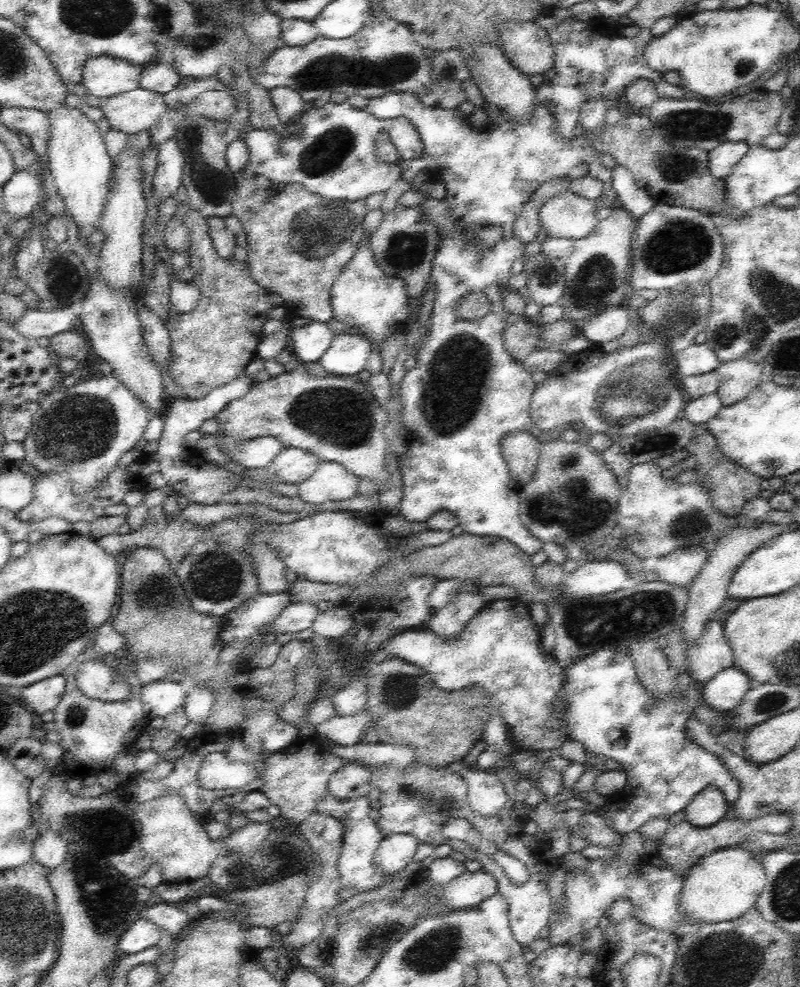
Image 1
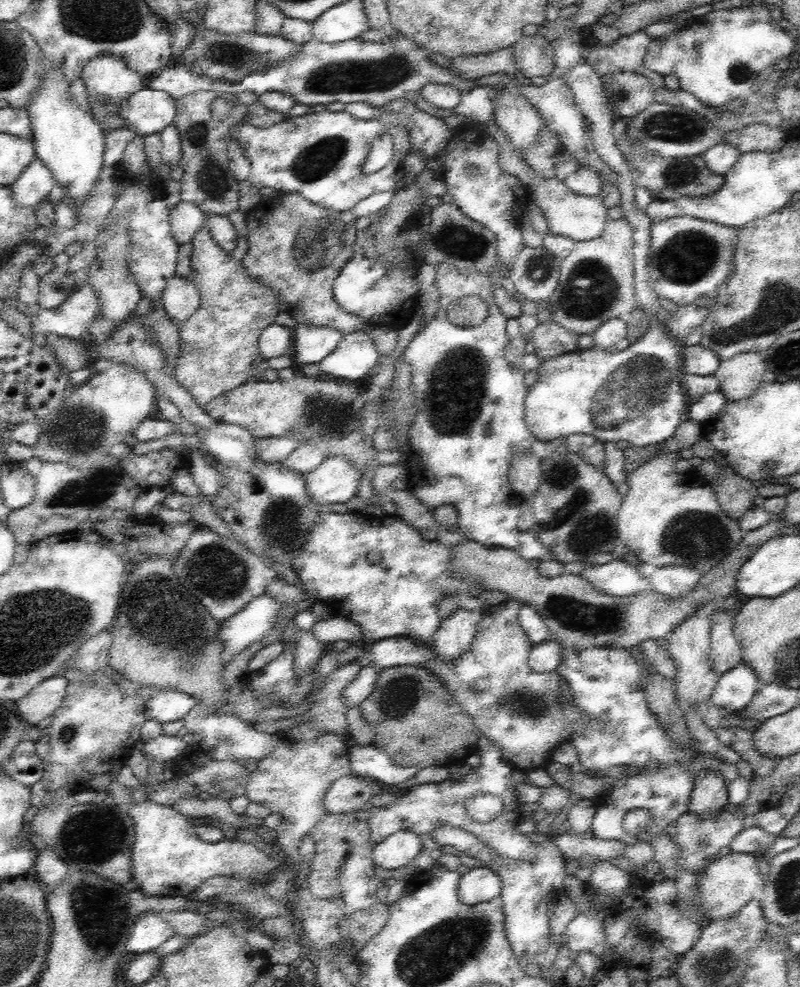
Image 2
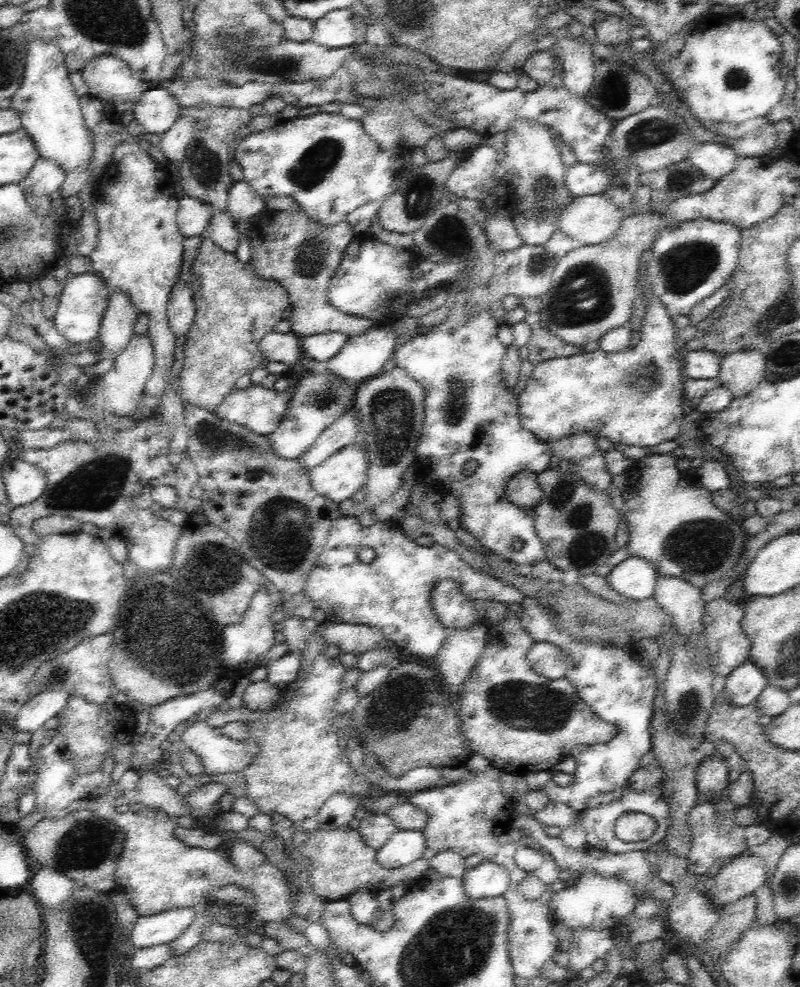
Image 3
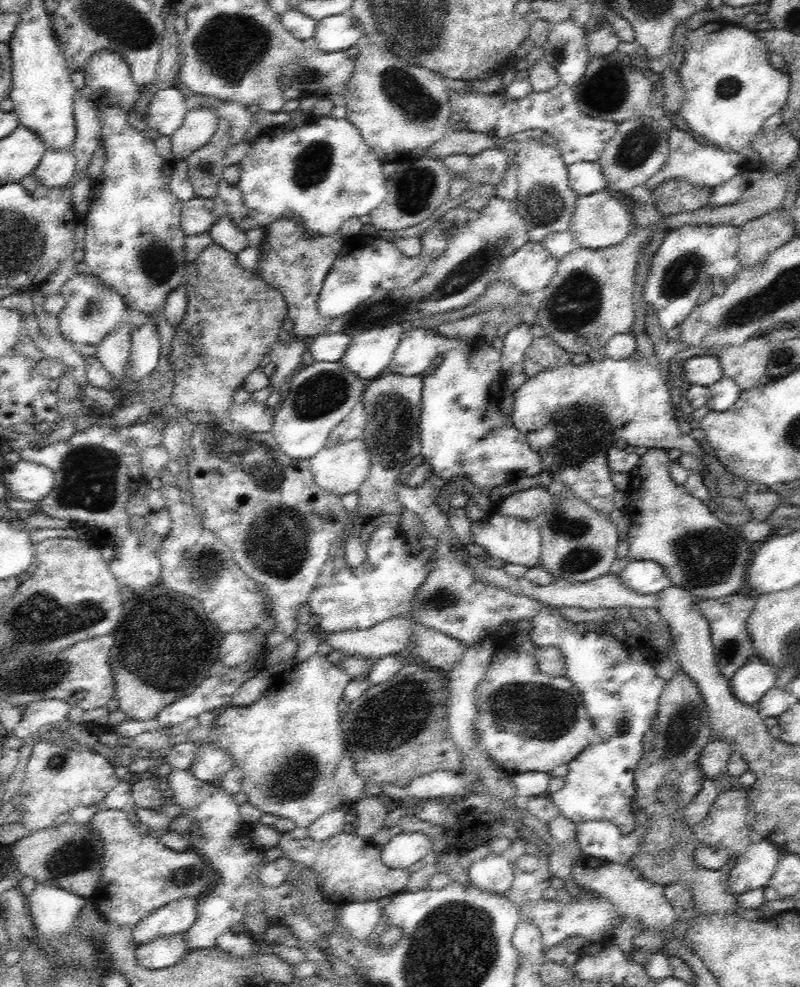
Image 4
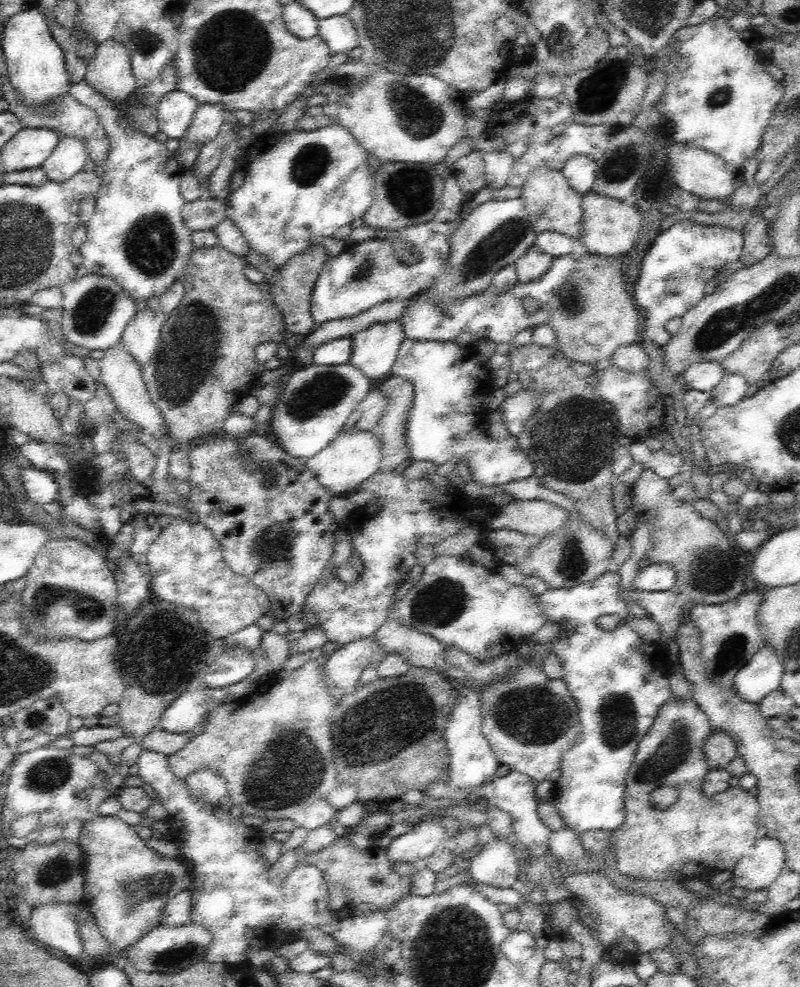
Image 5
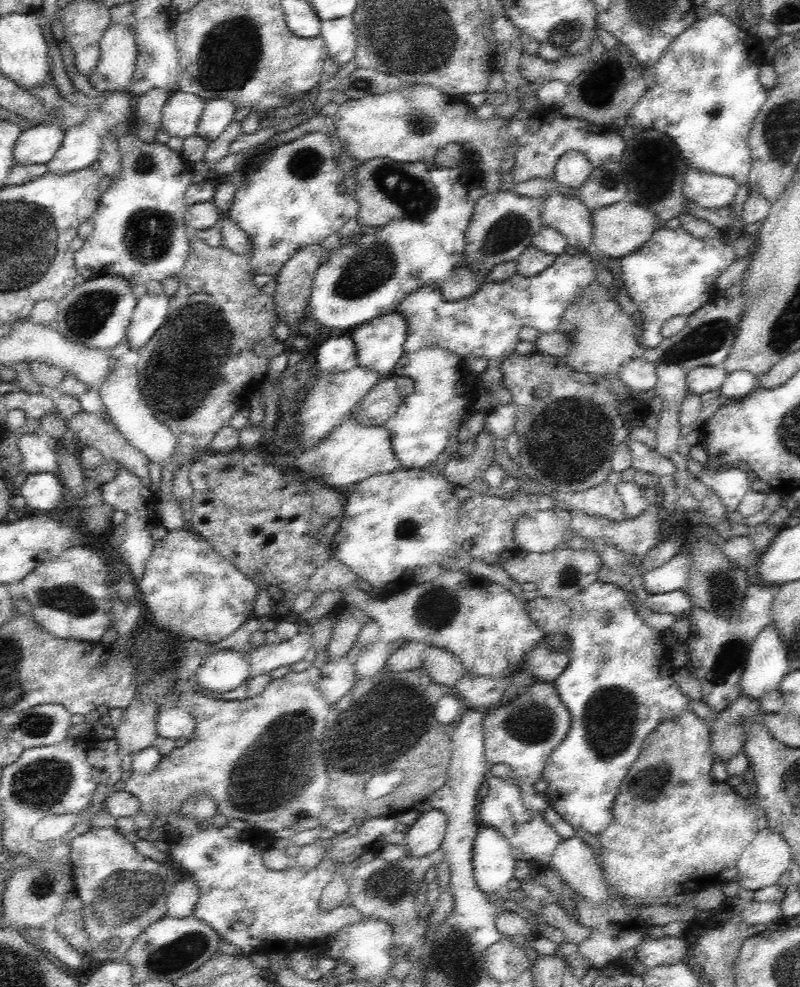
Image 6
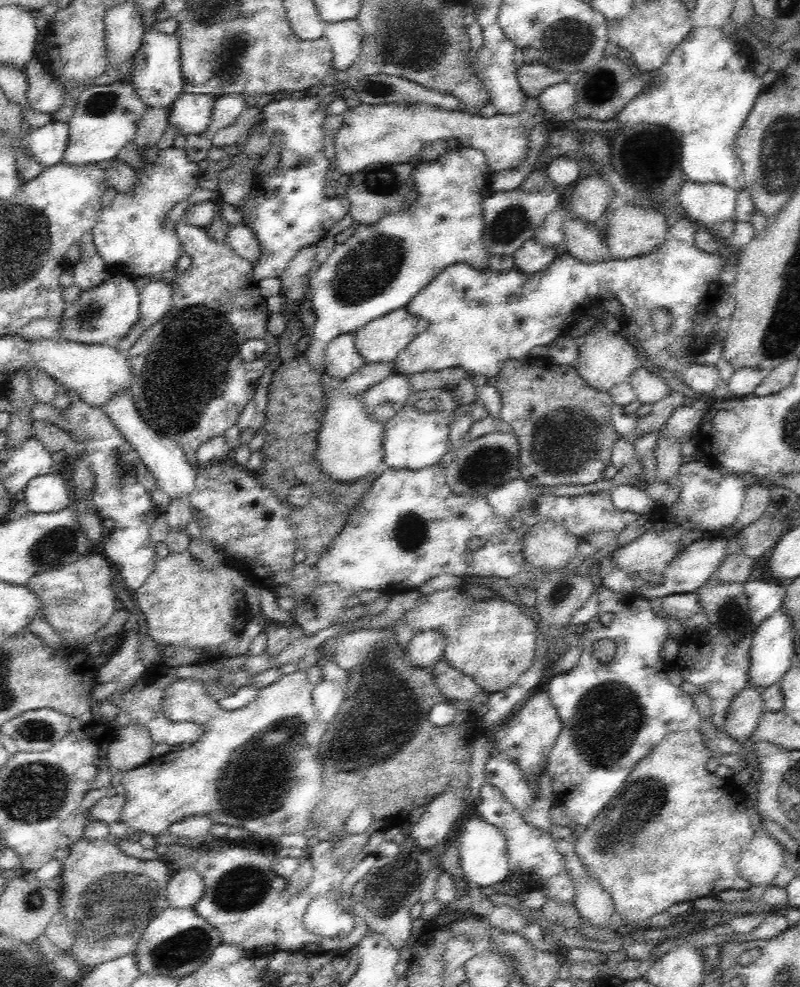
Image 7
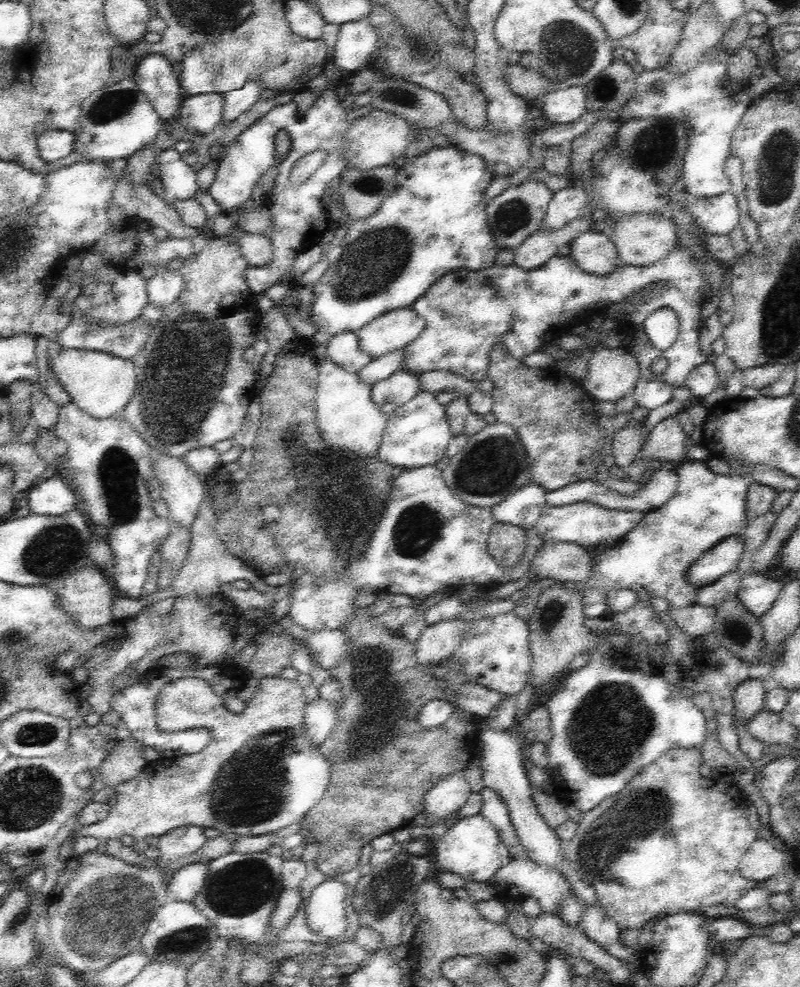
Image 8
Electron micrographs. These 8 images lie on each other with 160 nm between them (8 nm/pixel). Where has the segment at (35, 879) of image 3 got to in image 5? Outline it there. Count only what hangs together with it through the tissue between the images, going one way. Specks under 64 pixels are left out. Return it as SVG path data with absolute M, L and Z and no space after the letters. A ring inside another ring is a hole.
M38 904L27 920L27 932L37 944L60 950L70 958L78 958L84 954L84 945L77 925L76 909L77 904Z

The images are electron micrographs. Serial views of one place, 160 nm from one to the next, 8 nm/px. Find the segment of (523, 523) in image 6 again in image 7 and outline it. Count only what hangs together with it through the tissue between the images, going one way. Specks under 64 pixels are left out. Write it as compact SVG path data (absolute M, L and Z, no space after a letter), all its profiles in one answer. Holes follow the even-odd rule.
M540 518L524 536L525 560L538 568L567 566L578 546L578 537L570 534L563 522Z

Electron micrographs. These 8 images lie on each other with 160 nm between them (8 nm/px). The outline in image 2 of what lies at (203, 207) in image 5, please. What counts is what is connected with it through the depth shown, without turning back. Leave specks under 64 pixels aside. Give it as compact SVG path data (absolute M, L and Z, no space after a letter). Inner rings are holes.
M181 201L170 214L170 231L175 242L192 242L196 232L205 224L208 215L190 202Z

